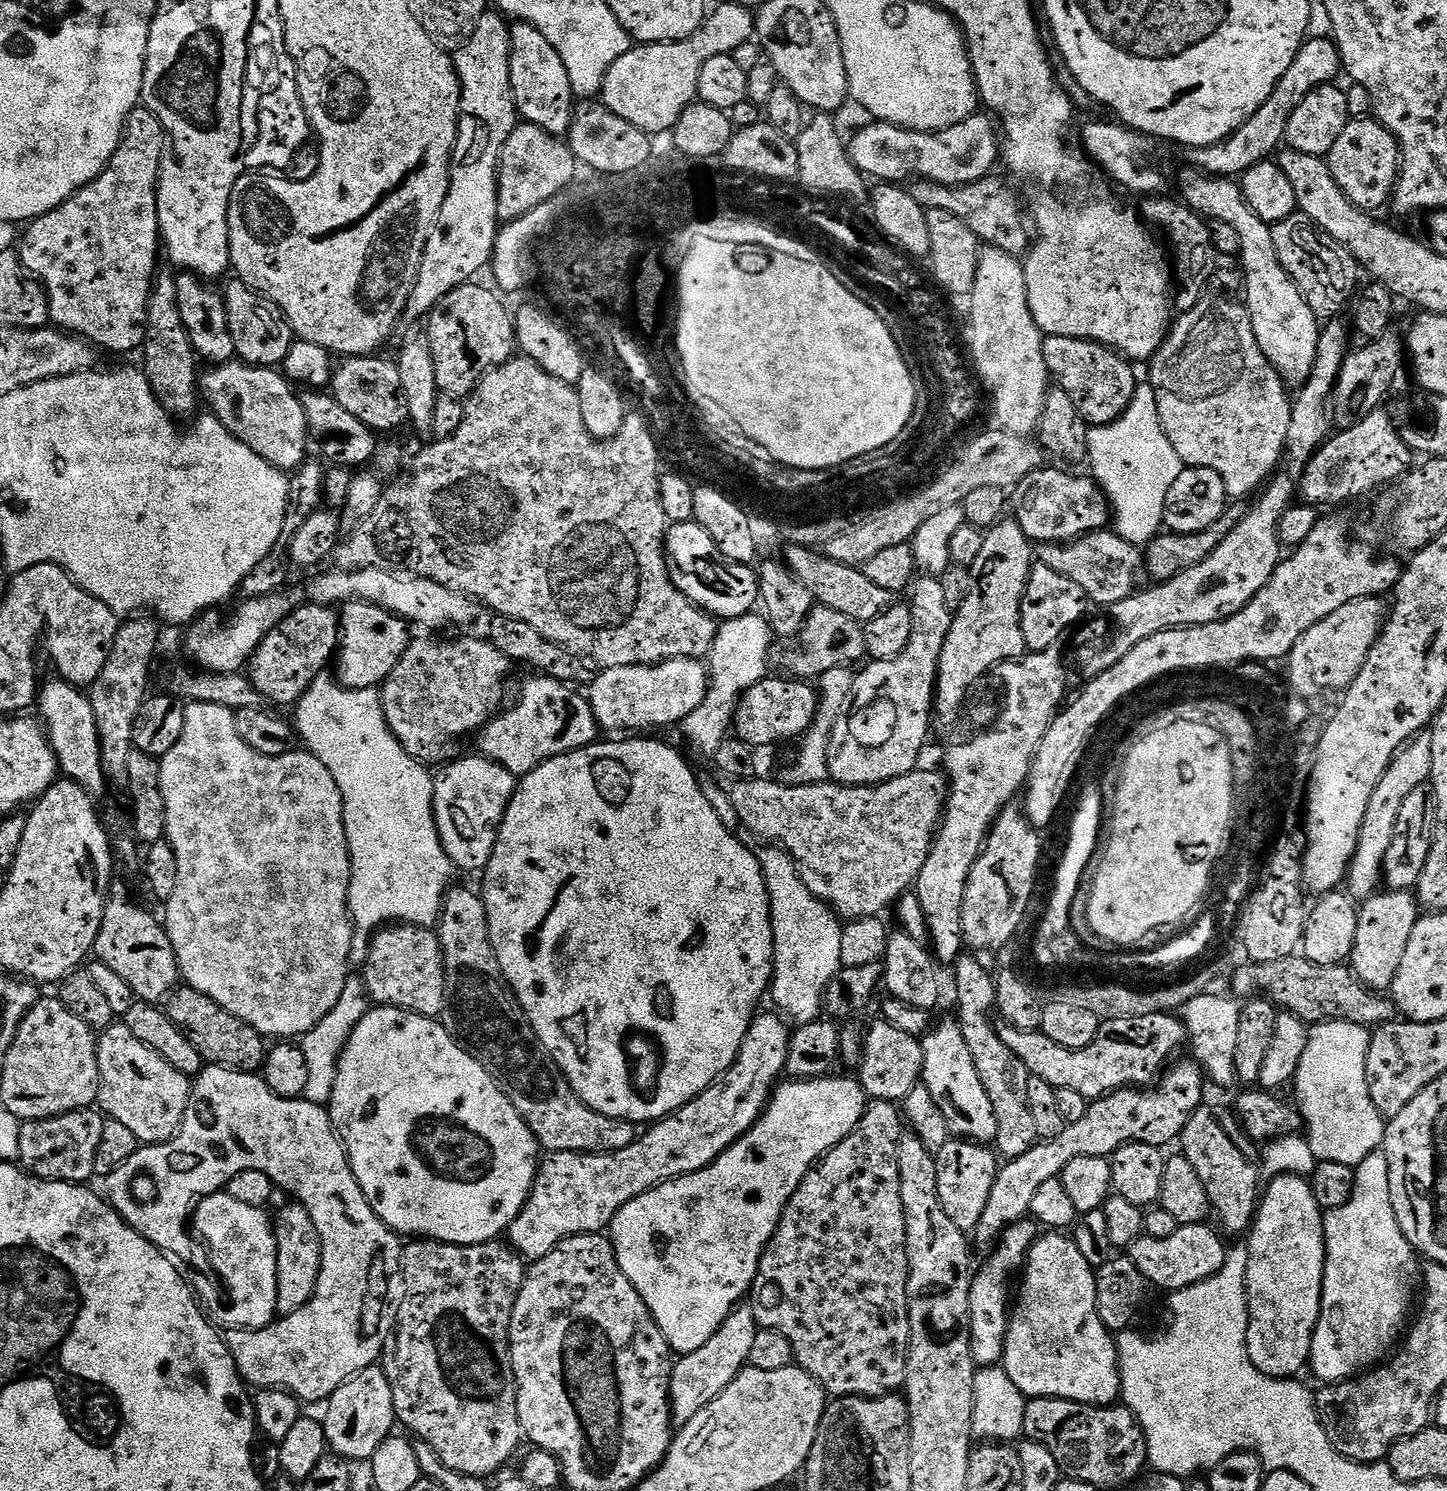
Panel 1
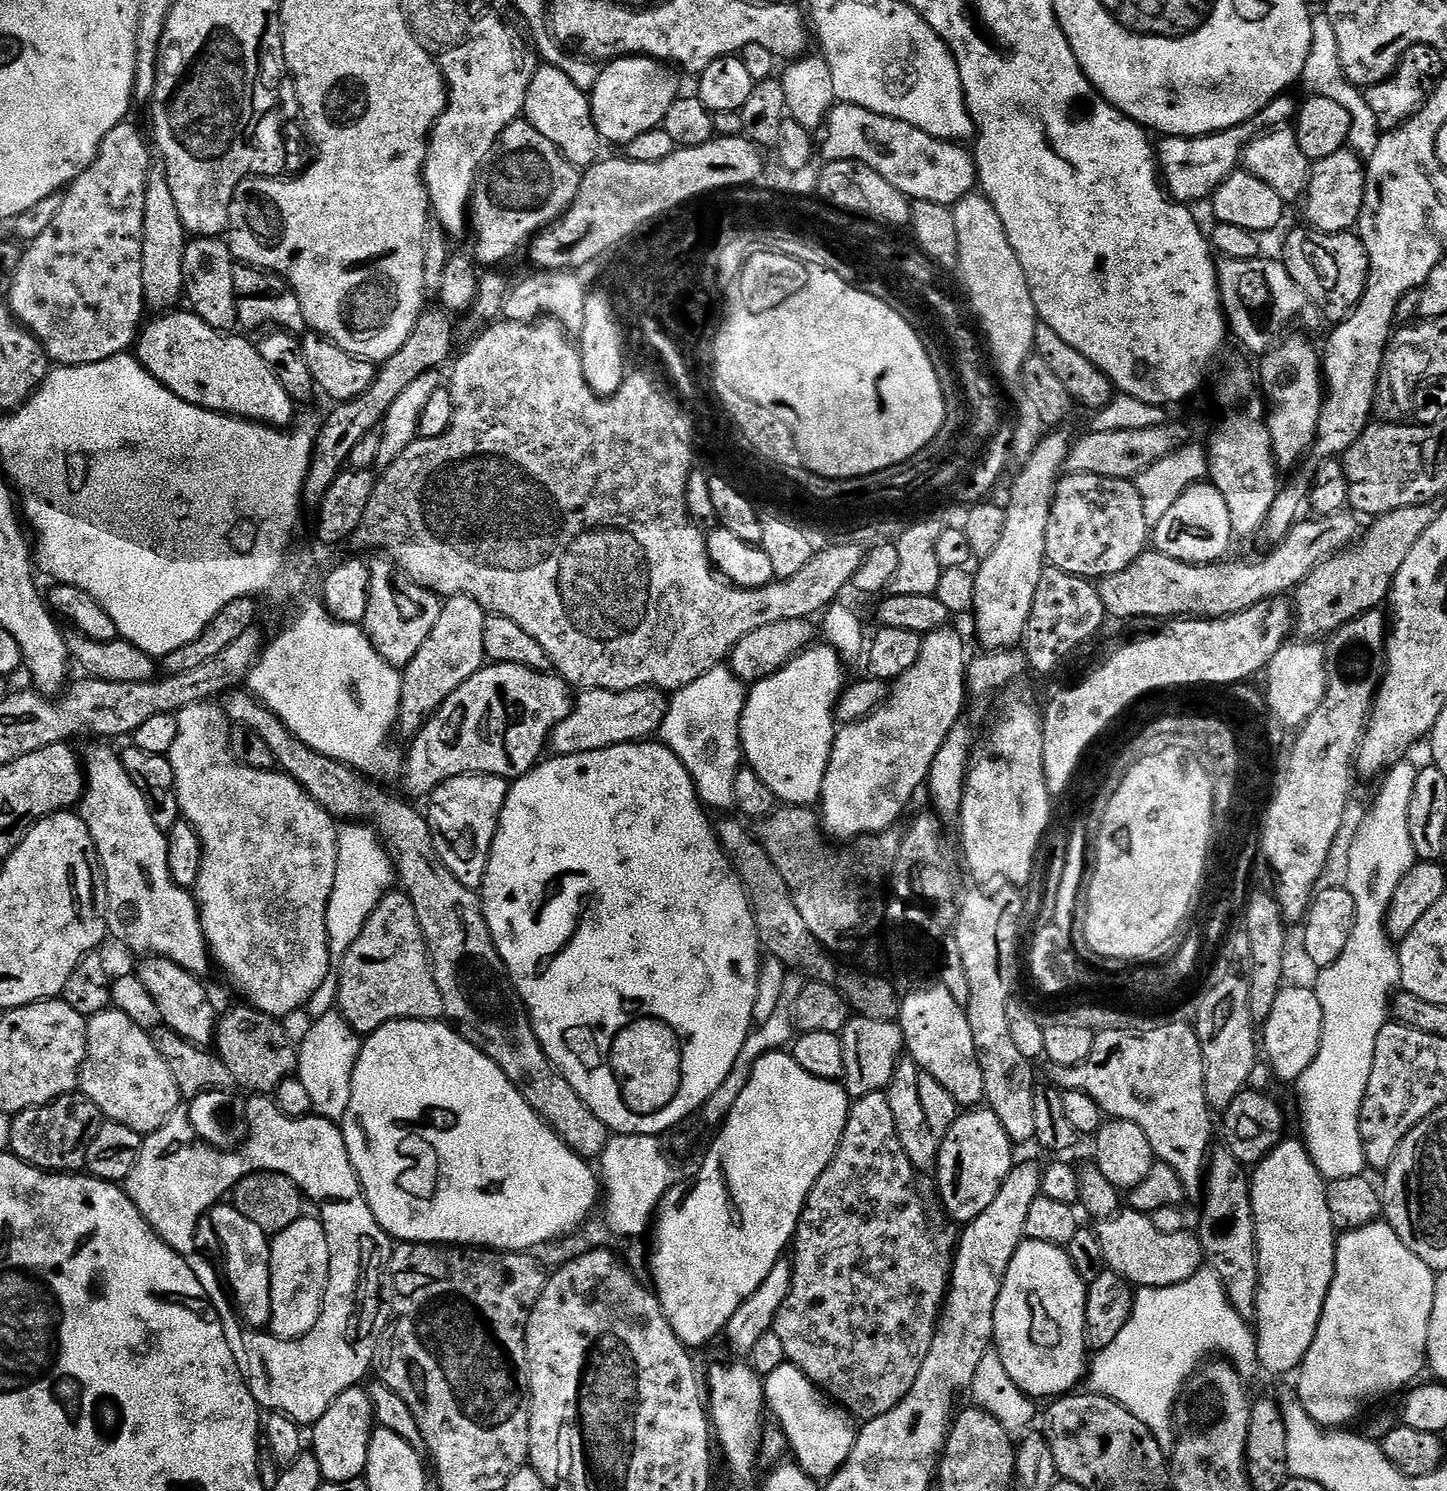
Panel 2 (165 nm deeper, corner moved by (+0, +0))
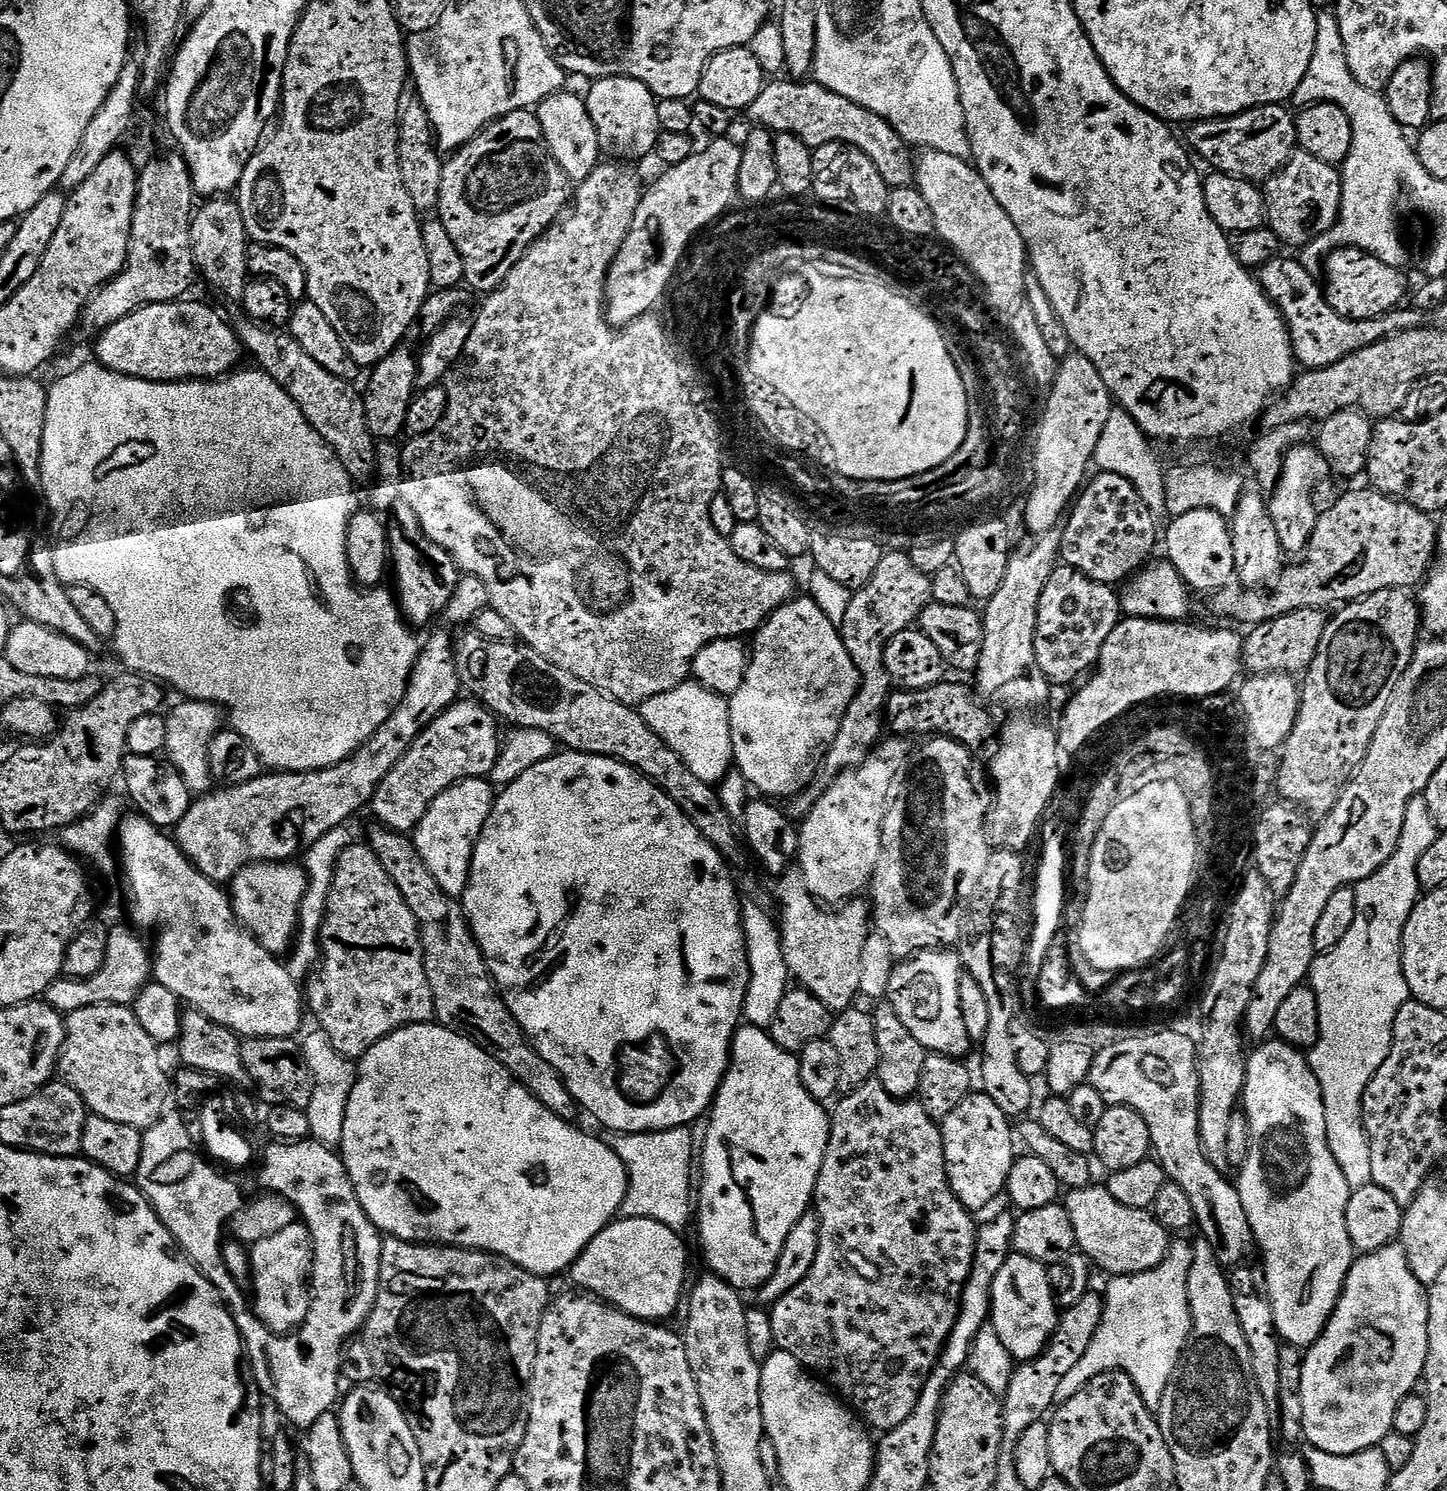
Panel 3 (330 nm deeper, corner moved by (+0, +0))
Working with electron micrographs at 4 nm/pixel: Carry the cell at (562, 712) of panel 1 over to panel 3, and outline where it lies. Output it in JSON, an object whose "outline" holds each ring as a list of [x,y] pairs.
{"outline":[[[461,698],[451,704],[410,746],[410,750],[390,770],[386,782],[378,786],[370,812],[393,832],[415,833],[420,819],[430,810],[434,798],[459,780],[491,777],[502,751],[502,736],[497,717],[479,699]]]}

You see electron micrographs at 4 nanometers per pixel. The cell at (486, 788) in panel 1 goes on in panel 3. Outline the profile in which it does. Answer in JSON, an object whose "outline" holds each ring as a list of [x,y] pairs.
{"outline":[[[487,779],[459,780],[454,786],[442,790],[442,794],[438,794],[438,798],[434,798],[430,810],[426,810],[426,814],[420,819],[420,825],[417,826],[414,833],[416,849],[426,870],[430,870],[430,874],[434,874],[434,882],[438,882],[438,886],[442,886],[442,890],[447,896],[460,898],[468,889],[468,875],[472,873],[472,859],[476,843],[490,818],[492,807],[496,805],[497,795],[497,789]]]}

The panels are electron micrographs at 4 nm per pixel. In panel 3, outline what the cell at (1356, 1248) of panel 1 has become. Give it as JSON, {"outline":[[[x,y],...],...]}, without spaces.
{"outline":[[[1399,1243],[1353,1259],[1336,1309],[1312,1347],[1303,1353],[1302,1436],[1311,1447],[1335,1456],[1375,1448],[1392,1431],[1394,1414],[1421,1383],[1428,1357],[1428,1292],[1414,1278],[1408,1256]]]}

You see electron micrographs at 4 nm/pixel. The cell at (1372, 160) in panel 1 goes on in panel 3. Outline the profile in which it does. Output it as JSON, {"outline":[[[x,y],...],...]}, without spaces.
{"outline":[[[1297,150],[1285,168],[1266,181],[1262,191],[1268,208],[1267,227],[1278,234],[1281,245],[1289,244],[1300,250],[1336,225],[1342,206],[1342,172],[1335,164],[1321,162],[1314,154]]]}

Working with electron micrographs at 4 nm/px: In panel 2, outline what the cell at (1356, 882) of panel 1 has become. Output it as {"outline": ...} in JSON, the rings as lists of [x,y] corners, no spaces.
{"outline":[[[1405,758],[1387,769],[1383,777],[1384,785],[1364,820],[1364,825],[1356,832],[1352,845],[1348,848],[1348,880],[1346,887],[1354,894],[1354,930],[1350,930],[1350,942],[1342,950],[1342,958],[1329,968],[1319,969],[1314,989],[1324,1015],[1324,1029],[1321,1045],[1304,1074],[1294,1084],[1296,1096],[1300,1099],[1300,1124],[1304,1127],[1302,1139],[1308,1149],[1314,1166],[1325,1181],[1351,1176],[1365,1175],[1364,1151],[1360,1141],[1360,1111],[1366,1086],[1370,1082],[1370,1070],[1374,1062],[1374,1046],[1382,1026],[1390,1020],[1390,1001],[1400,988],[1400,954],[1397,945],[1388,936],[1384,920],[1390,910],[1390,898],[1398,890],[1398,882],[1418,863],[1414,842],[1410,842],[1410,798],[1414,794],[1417,765]]]}

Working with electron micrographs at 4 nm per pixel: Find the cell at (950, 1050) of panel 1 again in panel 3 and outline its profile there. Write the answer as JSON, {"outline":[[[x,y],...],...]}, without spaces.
{"outline":[[[952,950],[920,952],[897,963],[890,978],[887,1003],[902,1018],[906,1030],[922,1042],[930,1054],[937,1056],[967,1057],[970,1041],[966,1022],[962,1022],[962,1005],[958,1002],[958,982],[962,975],[959,955]]]}

